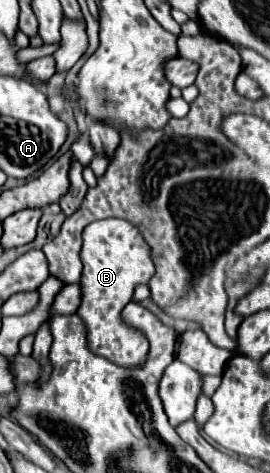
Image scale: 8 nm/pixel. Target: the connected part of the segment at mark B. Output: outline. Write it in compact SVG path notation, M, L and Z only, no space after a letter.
M119 218L92 222L88 228L84 228L82 239L82 302L76 310L76 316L80 316L86 326L88 348L120 366L140 364L146 358L148 342L140 332L134 332L120 320L120 310L132 300L134 288L148 284L154 276L150 248L130 222Z

